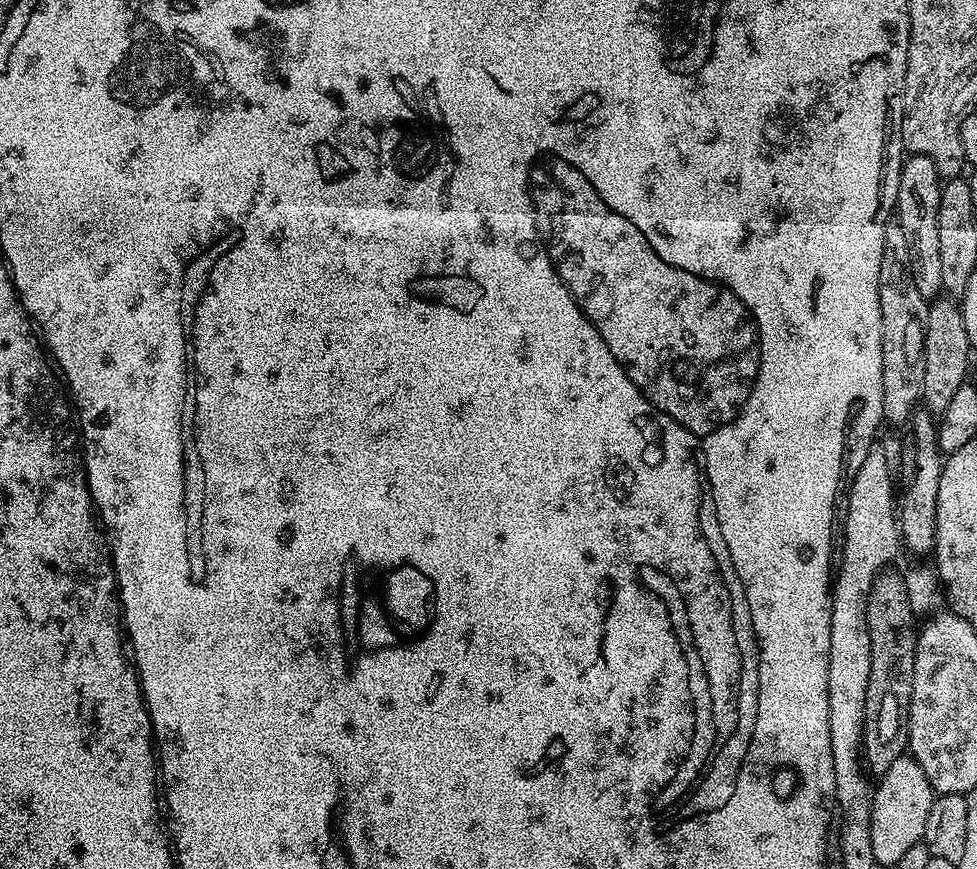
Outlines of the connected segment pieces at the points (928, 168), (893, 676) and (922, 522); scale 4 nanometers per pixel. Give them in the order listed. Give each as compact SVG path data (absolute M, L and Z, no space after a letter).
M909 155L901 163L898 178L898 194L894 209L895 223L902 226L902 234L910 242L910 270L914 274L914 286L922 298L932 302L941 295L942 261L938 251L938 206L942 177L940 171L925 156Z
M892 571L878 573L866 598L866 630L870 630L870 682L866 682L866 710L862 718L860 750L863 767L876 778L890 770L890 762L905 755L910 694L914 694L918 617L910 610L903 575Z
M923 406L917 407L910 421L910 439L917 449L916 473L909 484L903 485L904 497L898 500L898 523L900 539L905 549L916 555L924 556L936 547L936 527L938 526L938 482L942 482L944 460L939 446L936 444L937 419Z

